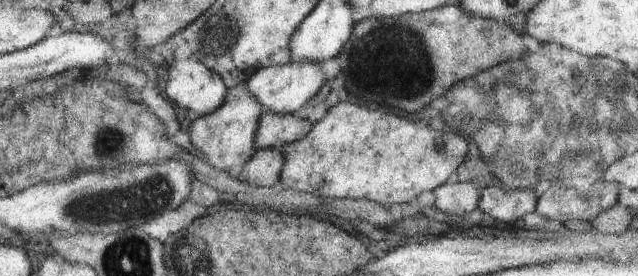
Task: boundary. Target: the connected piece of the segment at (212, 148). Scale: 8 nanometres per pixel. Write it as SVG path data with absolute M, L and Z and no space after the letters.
M246 83L231 89L231 100L226 101L215 113L199 117L191 123L187 132L192 147L206 156L211 167L227 172L231 167L242 167L253 159L257 151L254 139L260 115L264 107L249 93Z

